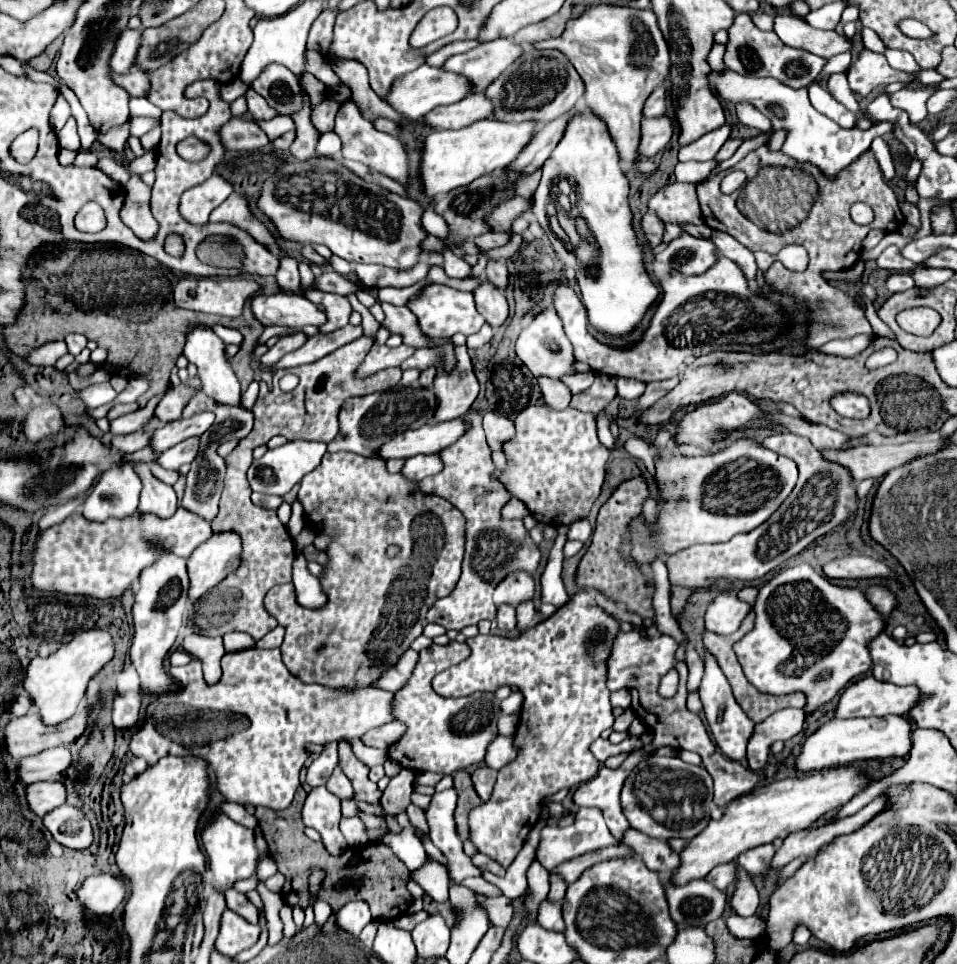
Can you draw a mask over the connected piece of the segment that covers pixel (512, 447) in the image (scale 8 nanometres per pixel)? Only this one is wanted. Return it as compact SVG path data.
M528 406L514 422L516 436L504 446L508 468L504 472L496 470L496 478L546 526L556 528L586 518L600 494L610 458L610 452L596 436L596 418L576 408L552 410L546 406Z

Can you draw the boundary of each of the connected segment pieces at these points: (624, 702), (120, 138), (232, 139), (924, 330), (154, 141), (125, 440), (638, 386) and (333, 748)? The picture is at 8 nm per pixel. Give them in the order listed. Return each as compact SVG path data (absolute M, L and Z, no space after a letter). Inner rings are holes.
M626 689L612 692L610 695L611 705L613 707L621 707L626 709L631 705L631 695Z
M130 122L122 124L122 126L118 126L118 128L110 130L110 132L104 132L104 134L98 136L98 140L100 140L104 146L108 146L110 150L122 152L122 150L124 150L124 144L126 144L126 138L128 138L128 134L130 134L130 132L128 132L128 126L130 126Z
M232 118L222 130L220 130L220 138L222 144L228 150L260 150L268 144L272 144L272 148L276 146L276 142L270 142L268 136L252 122L244 122L238 118Z
M908 308L902 312L902 328L910 334L932 334L940 320L940 314L930 308Z
M154 128L152 132L144 134L144 136L140 138L140 142L142 142L144 152L152 152L152 150L158 146L158 142L160 142L160 128Z
M150 430L150 432L128 434L128 436L116 436L116 438L112 440L112 446L118 448L118 450L122 450L122 452L126 452L126 454L132 454L132 452L136 452L136 450L146 448L146 446L150 444L150 440L152 440L152 434L154 434L154 432Z
M618 378L618 382L616 379L617 395L622 399L638 399L644 393L645 388L645 382L634 378Z
M338 742L326 744L324 752L308 766L308 772L306 772L306 782L308 782L308 786L312 786L312 788L324 786L324 784L328 782L330 774L334 772L334 768L336 768L338 762Z

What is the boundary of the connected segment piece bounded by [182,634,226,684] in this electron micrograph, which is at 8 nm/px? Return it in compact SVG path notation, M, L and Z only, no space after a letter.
M190 634L184 638L182 648L204 664L204 680L208 684L218 682L218 678L222 676L220 658L226 654L222 640L216 640L210 636L200 636L200 634Z

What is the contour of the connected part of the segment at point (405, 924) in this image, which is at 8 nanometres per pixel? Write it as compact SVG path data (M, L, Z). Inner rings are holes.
M424 910L418 912L418 914L414 914L414 916L402 916L402 918L396 918L396 920L394 920L394 926L400 928L400 930L406 930L406 932L412 932L414 926L418 926L418 922L424 922L426 916L428 916L428 914L426 914Z

